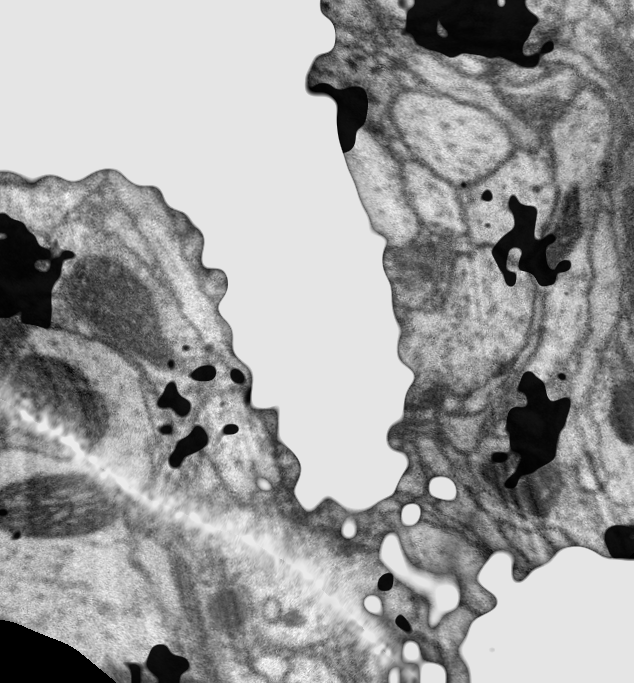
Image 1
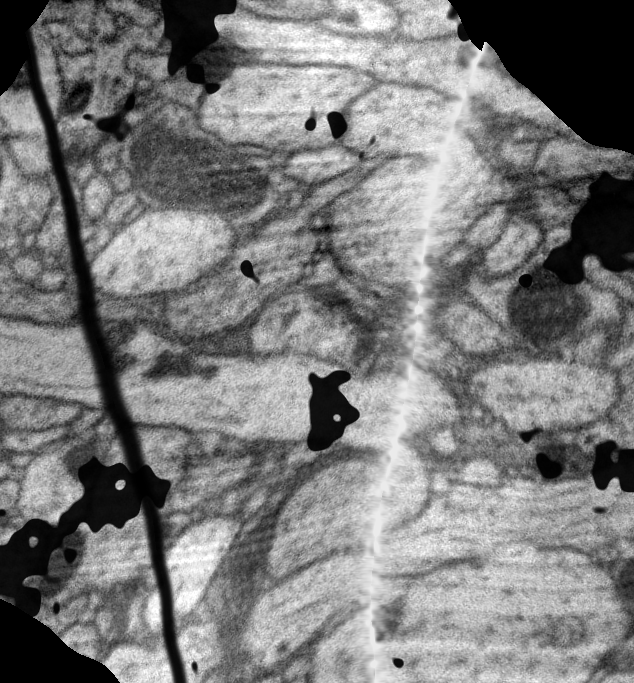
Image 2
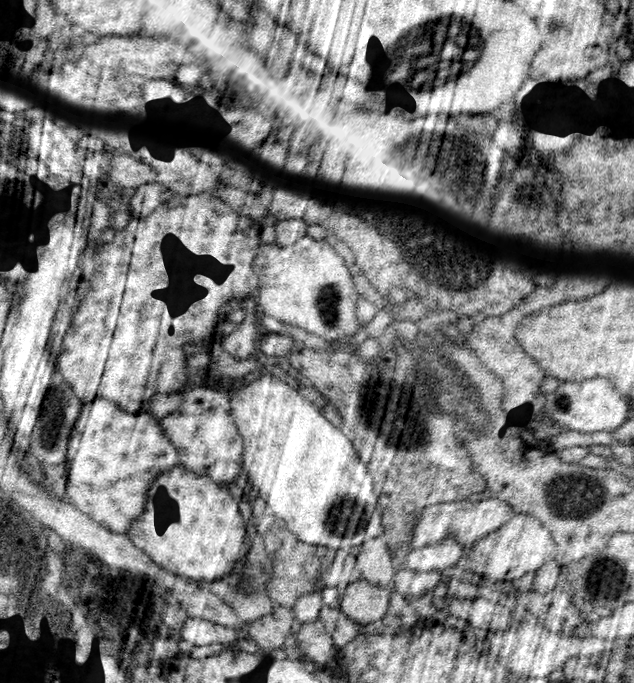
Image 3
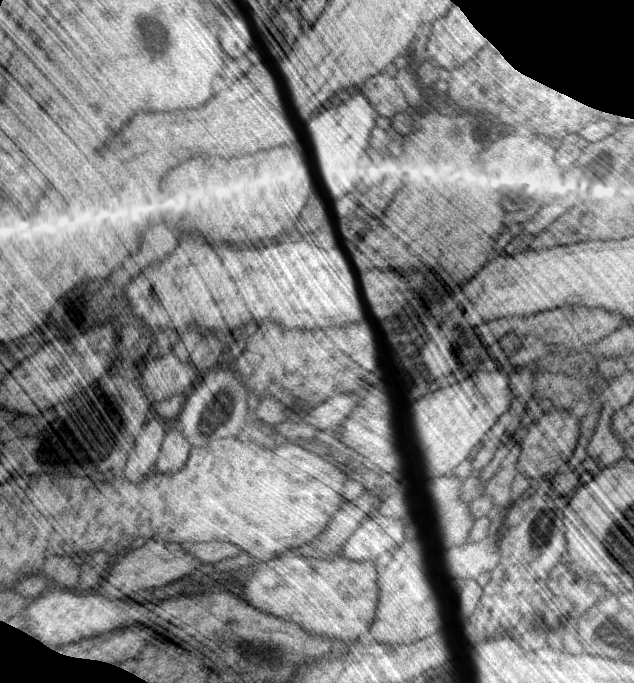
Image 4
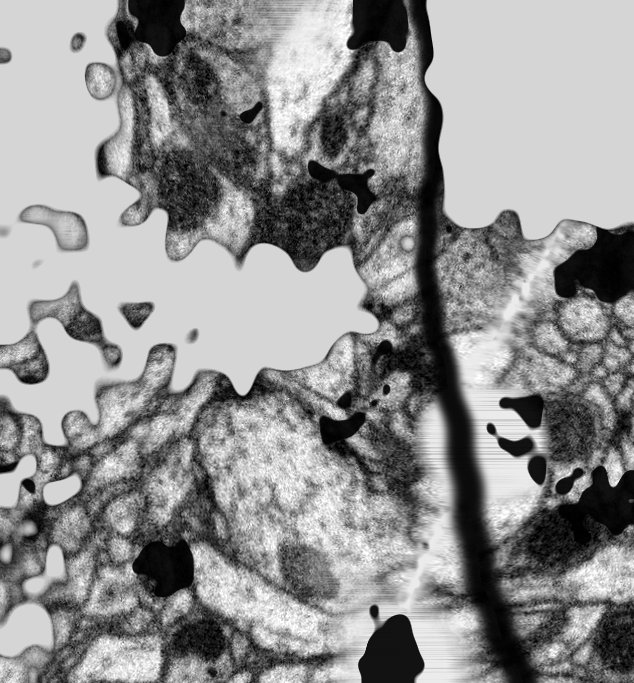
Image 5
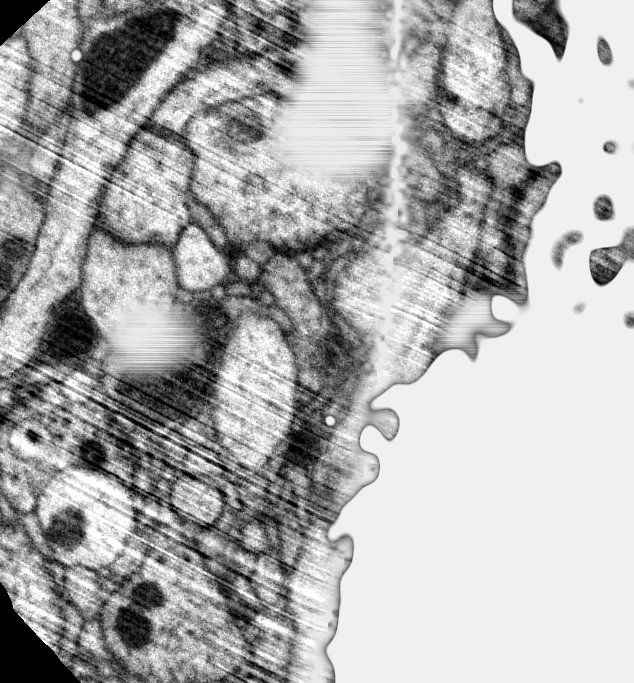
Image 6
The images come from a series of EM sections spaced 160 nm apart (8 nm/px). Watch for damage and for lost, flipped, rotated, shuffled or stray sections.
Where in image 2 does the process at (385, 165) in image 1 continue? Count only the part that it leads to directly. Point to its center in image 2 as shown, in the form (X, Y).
(168, 251)

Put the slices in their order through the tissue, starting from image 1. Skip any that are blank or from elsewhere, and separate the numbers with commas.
1, 3, 5, 6, 2, 4

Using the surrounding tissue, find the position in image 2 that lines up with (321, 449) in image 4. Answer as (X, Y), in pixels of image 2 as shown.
(336, 246)

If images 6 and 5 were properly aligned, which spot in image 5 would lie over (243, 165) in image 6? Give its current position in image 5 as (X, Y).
(324, 537)

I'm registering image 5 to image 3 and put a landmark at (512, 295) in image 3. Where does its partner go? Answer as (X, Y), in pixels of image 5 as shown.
(362, 164)

